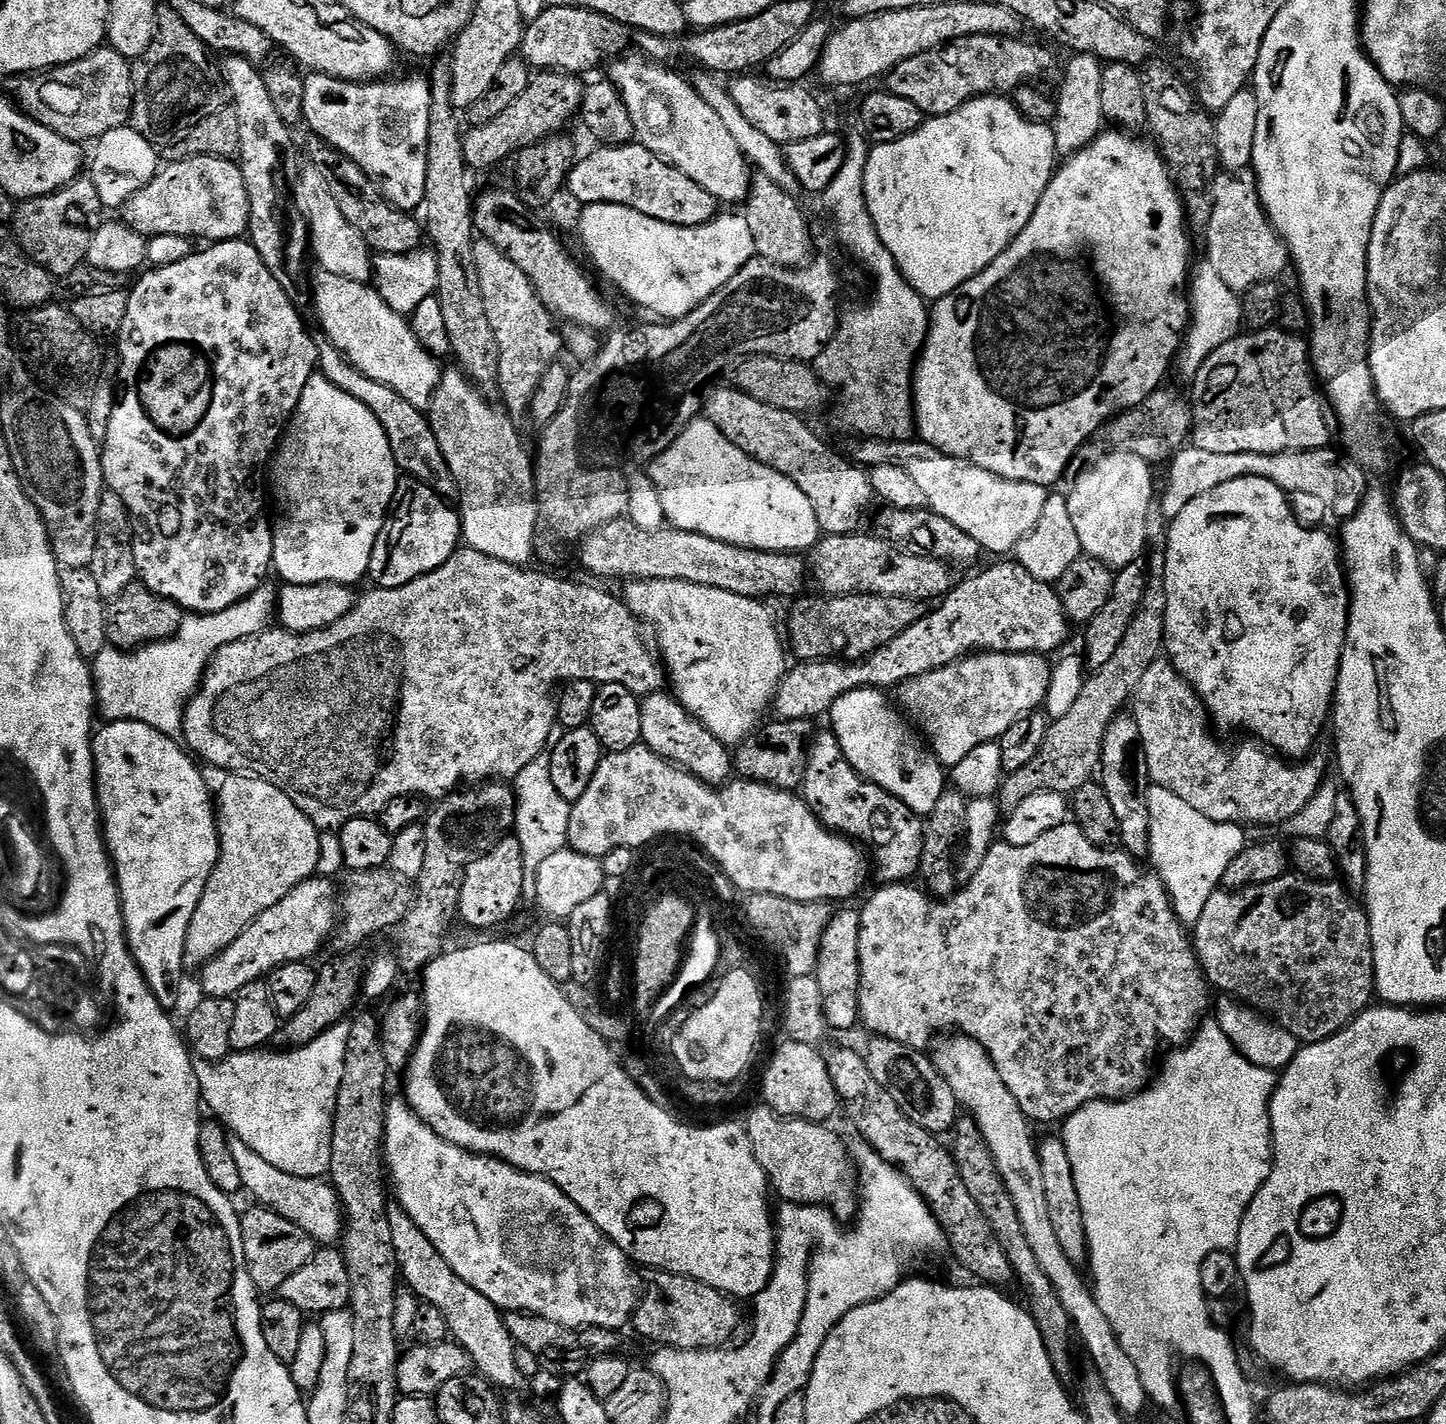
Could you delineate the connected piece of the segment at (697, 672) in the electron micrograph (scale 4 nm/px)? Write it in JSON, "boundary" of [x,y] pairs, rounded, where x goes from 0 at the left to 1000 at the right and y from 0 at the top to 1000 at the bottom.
{"boundary":[[[435,407],[431,411],[431,413],[432,416],[430,415],[430,421],[432,423],[434,425],[434,428],[436,428],[439,433],[442,433],[446,439],[448,439],[450,441],[451,438],[452,442],[450,441],[450,443],[452,445],[452,449],[455,453],[455,458],[458,461],[461,477],[463,478],[465,477],[463,483],[467,491],[470,492],[471,494],[476,496],[476,500],[479,500],[482,504],[486,506],[487,509],[488,509],[499,521],[504,524],[514,523],[515,520],[517,520],[518,518],[529,508],[528,500],[530,499],[530,497],[532,499],[532,498],[535,496],[537,491],[537,486],[539,485],[539,480],[541,480],[543,474],[546,468],[546,464],[542,461],[542,455],[544,458],[544,452],[541,449],[540,439],[539,441],[537,439],[537,435],[534,433],[533,428],[528,425],[530,423],[526,420],[508,417],[507,416],[503,416],[502,414],[497,414],[494,412],[483,412],[480,409],[472,409],[471,407]]]}

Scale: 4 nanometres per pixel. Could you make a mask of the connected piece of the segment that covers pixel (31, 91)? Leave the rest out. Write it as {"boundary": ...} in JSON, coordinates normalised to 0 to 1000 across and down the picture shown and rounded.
{"boundary":[[[70,32],[50,45],[42,45],[40,48],[34,48],[27,52],[5,54],[5,64],[10,68],[10,72],[29,88],[45,96],[46,98],[66,100],[77,91],[88,90],[92,86],[91,81],[94,79],[94,70],[98,67],[98,59],[94,57],[94,48],[91,45],[93,44],[80,34]]]}

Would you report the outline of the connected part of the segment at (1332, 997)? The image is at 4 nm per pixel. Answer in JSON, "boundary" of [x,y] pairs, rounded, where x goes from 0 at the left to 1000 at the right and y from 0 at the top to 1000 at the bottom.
{"boundary":[[[891,614],[881,619],[867,621],[865,624],[842,625],[838,627],[831,641],[835,666],[841,671],[841,680],[849,690],[850,695],[855,697],[858,703],[882,715],[902,734],[911,733],[925,726],[950,705],[950,649],[944,640],[944,636],[924,620],[923,617],[909,618]]]}

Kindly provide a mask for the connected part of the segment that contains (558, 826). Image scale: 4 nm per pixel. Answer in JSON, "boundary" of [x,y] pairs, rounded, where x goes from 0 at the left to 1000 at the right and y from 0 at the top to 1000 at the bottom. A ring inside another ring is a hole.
{"boundary":[[[374,536],[364,538],[355,548],[357,565],[357,589],[362,598],[362,612],[369,615],[381,600],[391,598],[393,593],[393,579],[396,574],[395,564],[386,558],[380,543],[373,542]]]}

